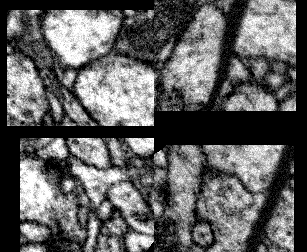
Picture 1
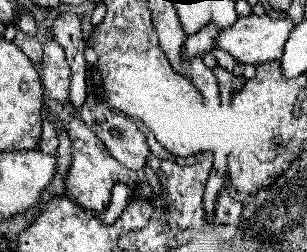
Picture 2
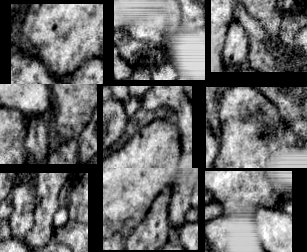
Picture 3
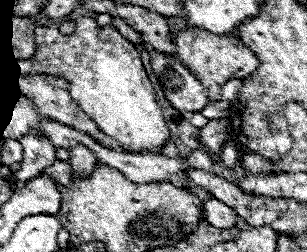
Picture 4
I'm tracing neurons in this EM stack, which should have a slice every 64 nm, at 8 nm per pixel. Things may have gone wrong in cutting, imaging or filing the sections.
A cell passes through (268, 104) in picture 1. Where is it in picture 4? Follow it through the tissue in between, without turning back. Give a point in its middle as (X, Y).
(40, 195)

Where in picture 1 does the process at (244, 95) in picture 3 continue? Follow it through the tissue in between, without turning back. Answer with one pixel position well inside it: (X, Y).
(201, 64)

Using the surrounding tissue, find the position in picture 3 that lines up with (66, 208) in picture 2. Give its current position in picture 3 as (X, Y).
(69, 59)

